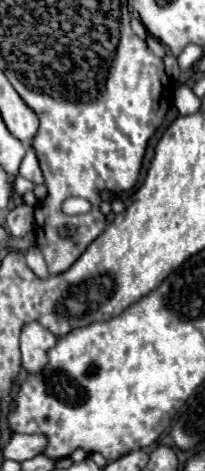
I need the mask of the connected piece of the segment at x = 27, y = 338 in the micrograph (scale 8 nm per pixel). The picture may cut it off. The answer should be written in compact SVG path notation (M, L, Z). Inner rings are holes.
M30 321L22 329L20 337L20 351L22 351L22 367L28 373L40 371L48 357L46 351L56 343L56 335L50 333L46 327L42 327L36 321Z

